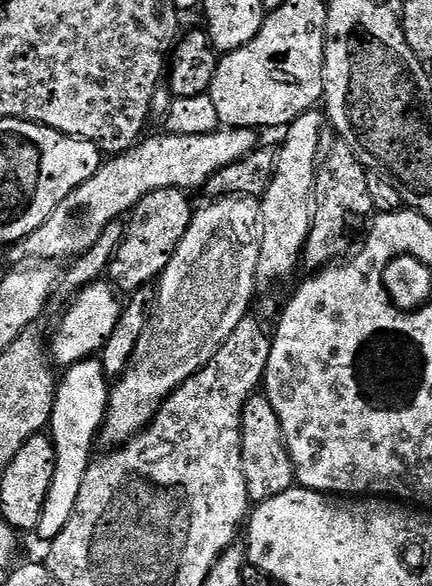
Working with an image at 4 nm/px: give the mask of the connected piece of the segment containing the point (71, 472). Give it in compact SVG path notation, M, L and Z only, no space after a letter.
M89 358L71 365L68 372L59 377L56 385L56 397L54 398L54 410L52 411L52 422L50 435L54 442L56 451L56 469L54 470L54 482L50 482L50 494L46 494L46 502L42 506L42 522L38 522L35 530L37 537L41 536L44 542L52 541L55 536L70 522L70 514L74 514L74 502L78 502L78 490L82 487L82 478L86 478L88 465L94 459L92 443L97 443L100 427L104 425L104 415L108 409L108 394L110 391L109 377L104 375L104 367L99 359Z

